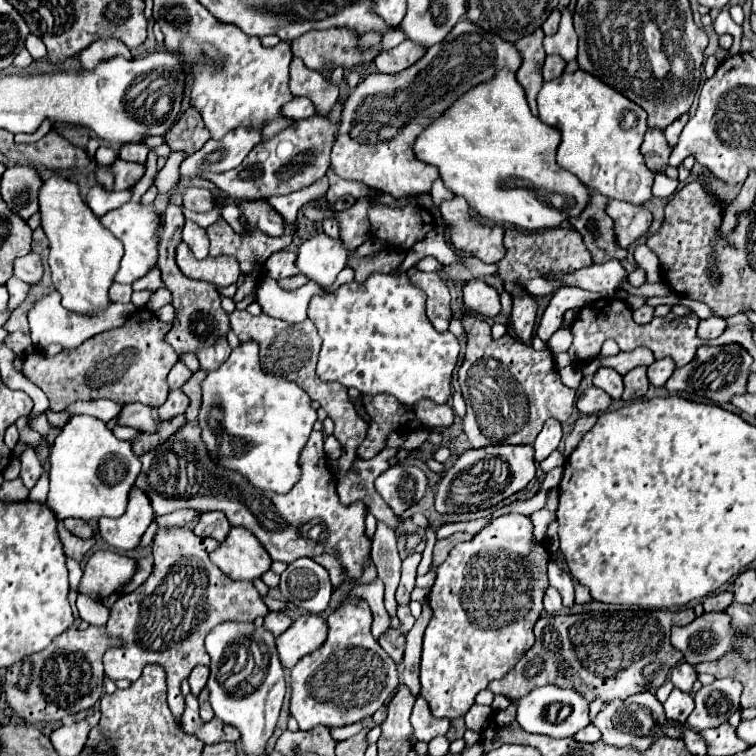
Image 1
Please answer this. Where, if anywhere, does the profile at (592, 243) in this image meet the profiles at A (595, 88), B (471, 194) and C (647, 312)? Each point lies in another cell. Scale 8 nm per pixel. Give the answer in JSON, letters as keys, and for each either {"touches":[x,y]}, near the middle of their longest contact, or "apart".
{"A":{"touches":[600,193]},"B":{"touches":[583,207]},"C":"apart"}

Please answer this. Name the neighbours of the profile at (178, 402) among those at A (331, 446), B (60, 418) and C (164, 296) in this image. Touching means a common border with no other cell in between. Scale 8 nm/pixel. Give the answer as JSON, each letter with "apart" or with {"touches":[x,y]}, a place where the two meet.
{"A":"apart","B":"apart","C":"apart"}

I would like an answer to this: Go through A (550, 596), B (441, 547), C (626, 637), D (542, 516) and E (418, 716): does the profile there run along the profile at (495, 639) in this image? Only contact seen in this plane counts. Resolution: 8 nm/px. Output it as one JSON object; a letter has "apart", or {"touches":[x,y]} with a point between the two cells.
{"A":{"touches":[543,597]},"B":{"touches":[451,549]},"C":{"touches":[521,655]},"D":{"touches":[532,532]},"E":{"touches":[431,711]}}

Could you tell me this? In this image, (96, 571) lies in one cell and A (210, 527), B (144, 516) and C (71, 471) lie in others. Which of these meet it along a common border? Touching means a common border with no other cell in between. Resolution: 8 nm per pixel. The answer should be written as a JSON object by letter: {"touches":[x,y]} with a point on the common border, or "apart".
{"A":"apart","B":{"touches":[116,550]},"C":"apart"}

